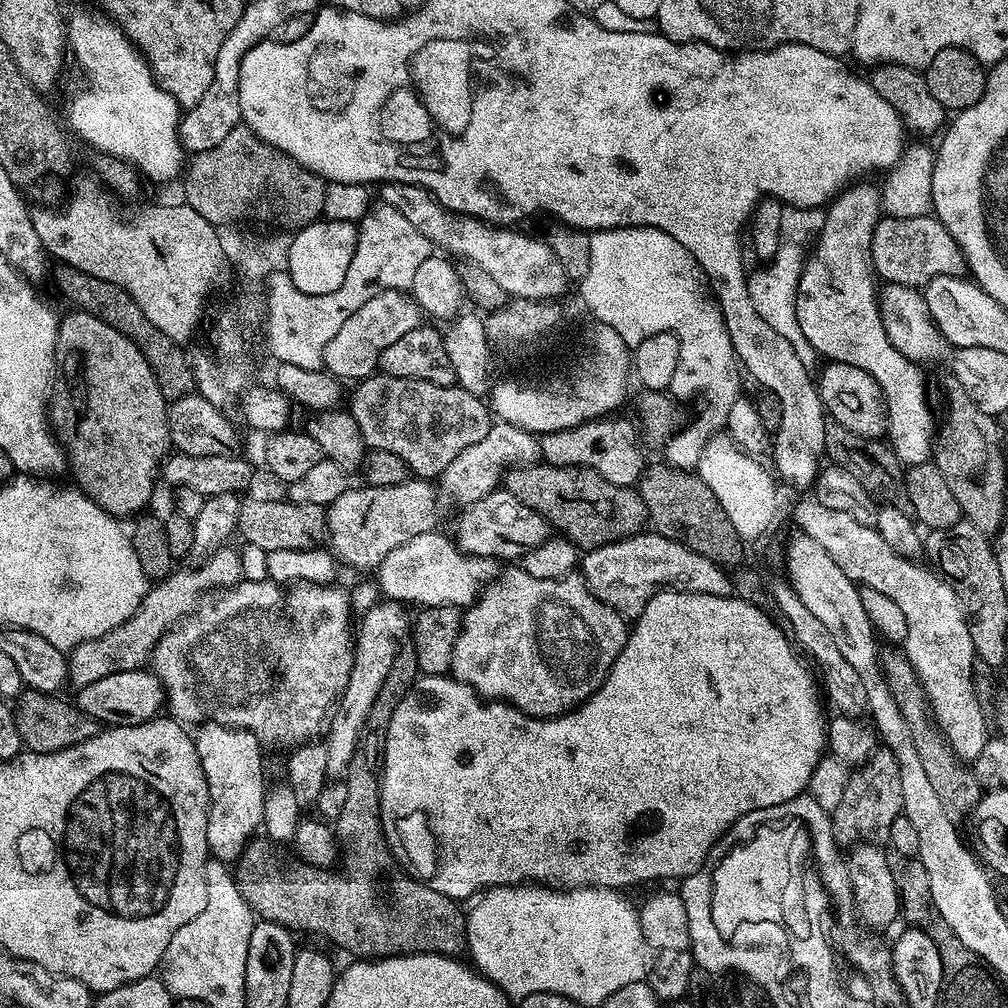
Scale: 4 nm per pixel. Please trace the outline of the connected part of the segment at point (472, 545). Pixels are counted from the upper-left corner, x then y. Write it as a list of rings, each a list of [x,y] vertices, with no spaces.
[[[497,490],[486,494],[486,498],[478,498],[478,502],[467,505],[456,524],[454,539],[460,549],[469,556],[485,558],[497,556],[500,560],[523,558],[528,552],[542,547],[550,540],[550,525],[542,519],[530,506],[518,502],[514,494]]]

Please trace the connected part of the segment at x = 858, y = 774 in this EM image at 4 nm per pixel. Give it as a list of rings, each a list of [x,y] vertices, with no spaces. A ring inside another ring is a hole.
[[[877,747],[867,761],[849,775],[846,794],[842,794],[842,802],[838,802],[830,814],[832,835],[844,846],[853,842],[887,841],[891,823],[902,815],[903,810],[902,774],[896,755],[889,748]]]

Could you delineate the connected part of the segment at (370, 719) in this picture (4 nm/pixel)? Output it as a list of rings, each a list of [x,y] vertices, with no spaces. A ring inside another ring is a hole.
[[[411,642],[401,644],[394,658],[394,666],[390,666],[390,674],[386,674],[386,682],[382,682],[382,690],[378,690],[378,698],[374,698],[374,706],[370,706],[370,714],[366,714],[366,722],[362,722],[362,734],[358,738],[358,746],[354,746],[354,758],[350,758],[348,771],[342,777],[344,801],[340,804],[340,817],[337,818],[336,824],[334,823],[334,828],[343,851],[346,856],[348,852],[348,860],[352,863],[348,874],[339,876],[338,873],[332,872],[336,870],[317,870],[311,863],[299,862],[300,864],[289,866],[288,877],[284,880],[288,888],[283,888],[280,885],[280,856],[276,853],[278,848],[267,838],[249,840],[242,854],[234,861],[237,889],[260,920],[272,920],[289,930],[301,928],[302,931],[313,932],[316,936],[329,936],[342,951],[349,952],[352,958],[362,960],[385,960],[387,956],[425,954],[455,957],[460,954],[456,952],[465,951],[465,909],[460,909],[452,901],[455,899],[451,895],[441,894],[438,890],[426,886],[407,871],[396,872],[398,861],[392,854],[392,847],[388,844],[380,817],[380,778],[384,770],[386,734],[390,730],[390,718],[394,718],[398,702],[406,698],[406,694],[416,685],[420,675],[418,654],[414,646]]]

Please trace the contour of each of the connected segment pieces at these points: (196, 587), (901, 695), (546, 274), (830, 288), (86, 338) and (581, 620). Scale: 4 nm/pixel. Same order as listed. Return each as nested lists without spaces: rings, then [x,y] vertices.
[[[225,546],[207,557],[201,563],[204,564],[201,568],[192,568],[189,572],[176,570],[164,580],[153,583],[142,598],[138,610],[134,610],[134,614],[126,618],[122,626],[114,626],[114,630],[102,634],[97,640],[87,640],[85,644],[80,644],[67,653],[71,687],[74,686],[73,689],[79,690],[90,686],[90,682],[98,682],[98,678],[110,678],[110,674],[143,669],[151,661],[153,652],[160,645],[160,640],[193,611],[191,608],[199,602],[203,592],[208,592],[211,588],[228,590],[240,583],[242,579],[240,555],[236,548],[234,550],[232,546]]]
[[[885,646],[879,649],[880,669],[884,672],[886,686],[890,688],[890,694],[894,696],[894,702],[898,704],[898,710],[902,710],[902,718],[906,718],[906,726],[910,726],[910,734],[914,737],[914,746],[918,750],[918,759],[933,784],[934,790],[938,790],[938,798],[942,798],[942,806],[953,814],[959,814],[971,809],[980,801],[982,785],[975,771],[965,761],[960,759],[959,753],[953,748],[945,732],[934,719],[932,706],[928,701],[928,694],[914,666],[908,661],[908,657],[896,646]]]
[[[385,180],[379,185],[379,199],[394,206],[418,234],[422,234],[432,243],[433,249],[453,252],[456,258],[473,260],[485,268],[498,281],[498,286],[509,297],[524,300],[549,300],[560,298],[566,285],[566,277],[560,263],[548,244],[535,240],[532,236],[523,236],[508,226],[485,224],[472,216],[461,216],[450,208],[443,208],[425,188],[416,184],[407,184],[397,180]]]
[[[856,184],[845,189],[827,205],[825,225],[814,240],[816,249],[813,252],[811,249],[810,255],[805,259],[798,282],[796,291],[798,326],[806,342],[810,342],[813,353],[820,355],[821,352],[825,361],[858,366],[859,370],[873,376],[883,397],[884,411],[887,412],[886,436],[890,441],[892,452],[900,459],[901,465],[926,464],[934,452],[934,420],[932,424],[928,396],[924,393],[924,376],[916,369],[919,367],[913,361],[907,360],[897,350],[894,342],[890,342],[886,334],[886,326],[882,324],[880,313],[878,280],[872,267],[872,235],[876,223],[882,218],[882,192],[879,187],[862,185]]]
[[[68,310],[65,316],[59,317],[56,326],[56,374],[50,389],[50,403],[48,405],[50,427],[67,455],[70,476],[72,472],[73,478],[76,479],[73,480],[75,487],[87,494],[99,508],[106,510],[111,516],[125,518],[124,516],[130,516],[136,511],[139,513],[144,510],[142,508],[151,498],[152,483],[158,480],[158,467],[161,465],[162,457],[170,448],[168,406],[169,401],[164,399],[162,390],[158,390],[158,378],[154,378],[154,370],[150,366],[150,362],[146,362],[142,350],[138,350],[138,346],[134,346],[134,342],[130,342],[130,338],[126,338],[126,334],[122,334],[118,330],[114,330],[114,326],[102,322],[102,318],[94,318],[94,314],[86,314],[79,310]]]
[[[525,572],[522,578],[516,580],[508,574],[501,584],[492,584],[489,588],[487,585],[480,599],[467,609],[450,672],[481,696],[512,704],[527,716],[561,716],[572,711],[578,698],[587,700],[590,690],[601,686],[622,646],[626,646],[630,628],[625,617],[592,595],[579,575],[544,580],[538,586],[532,586],[532,578],[526,578]]]

